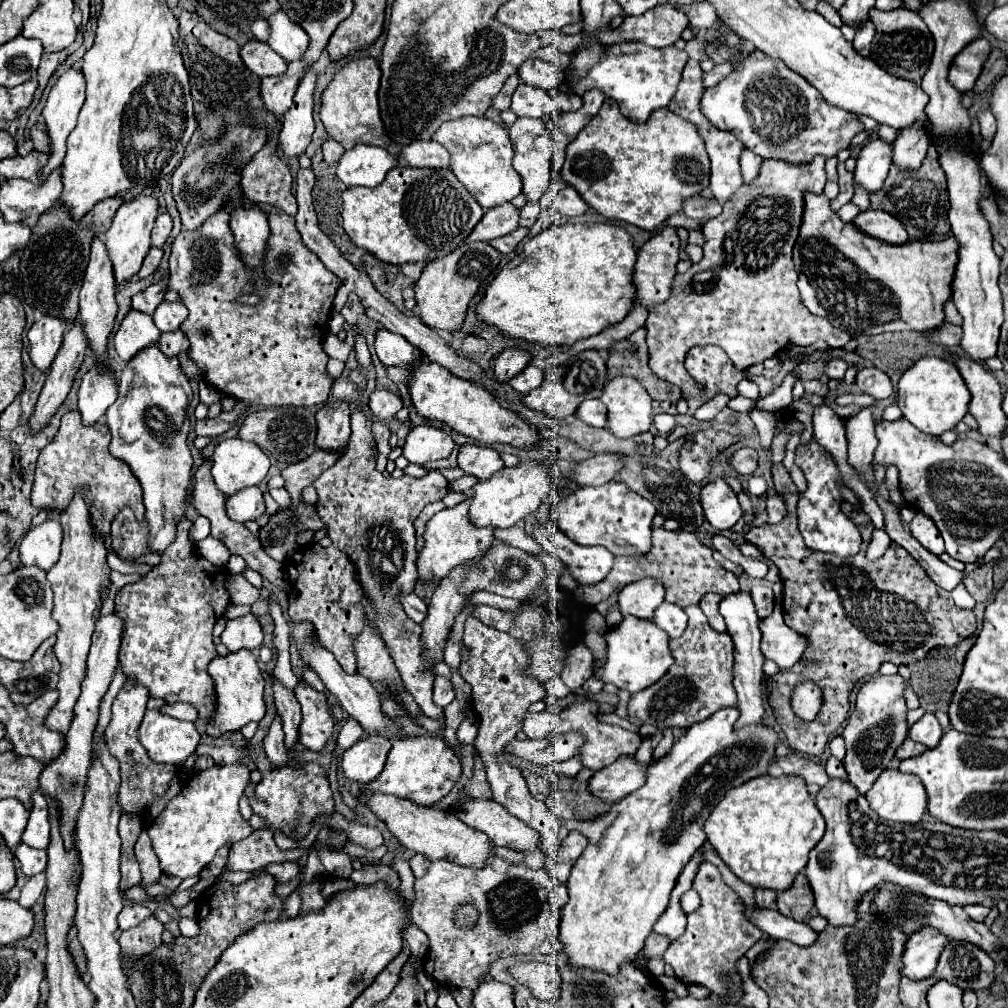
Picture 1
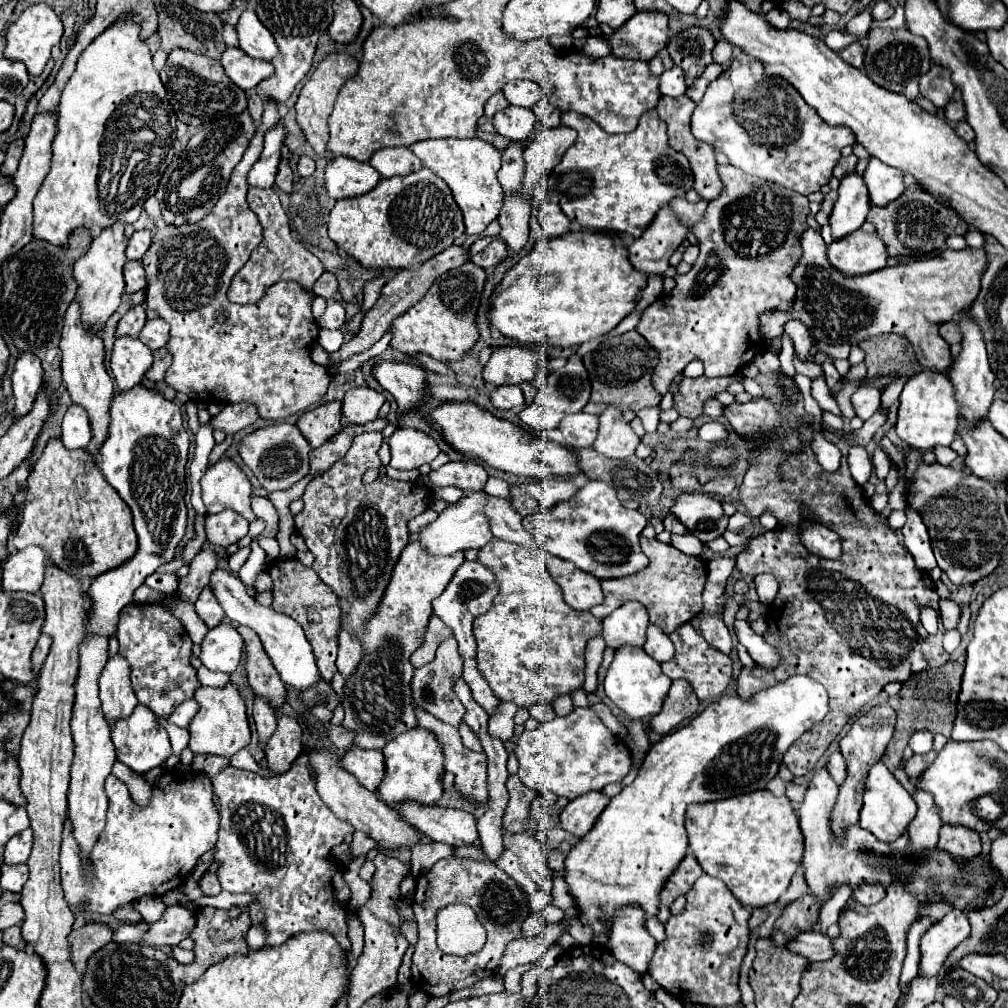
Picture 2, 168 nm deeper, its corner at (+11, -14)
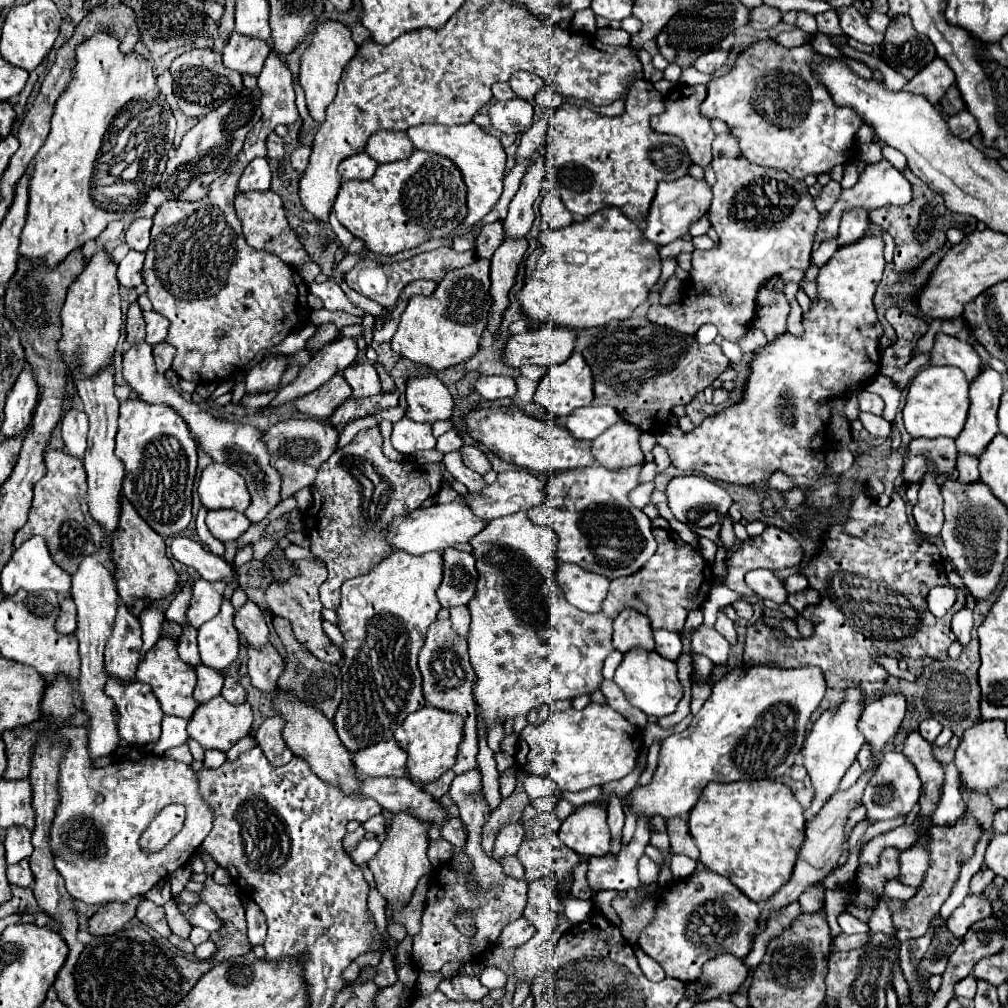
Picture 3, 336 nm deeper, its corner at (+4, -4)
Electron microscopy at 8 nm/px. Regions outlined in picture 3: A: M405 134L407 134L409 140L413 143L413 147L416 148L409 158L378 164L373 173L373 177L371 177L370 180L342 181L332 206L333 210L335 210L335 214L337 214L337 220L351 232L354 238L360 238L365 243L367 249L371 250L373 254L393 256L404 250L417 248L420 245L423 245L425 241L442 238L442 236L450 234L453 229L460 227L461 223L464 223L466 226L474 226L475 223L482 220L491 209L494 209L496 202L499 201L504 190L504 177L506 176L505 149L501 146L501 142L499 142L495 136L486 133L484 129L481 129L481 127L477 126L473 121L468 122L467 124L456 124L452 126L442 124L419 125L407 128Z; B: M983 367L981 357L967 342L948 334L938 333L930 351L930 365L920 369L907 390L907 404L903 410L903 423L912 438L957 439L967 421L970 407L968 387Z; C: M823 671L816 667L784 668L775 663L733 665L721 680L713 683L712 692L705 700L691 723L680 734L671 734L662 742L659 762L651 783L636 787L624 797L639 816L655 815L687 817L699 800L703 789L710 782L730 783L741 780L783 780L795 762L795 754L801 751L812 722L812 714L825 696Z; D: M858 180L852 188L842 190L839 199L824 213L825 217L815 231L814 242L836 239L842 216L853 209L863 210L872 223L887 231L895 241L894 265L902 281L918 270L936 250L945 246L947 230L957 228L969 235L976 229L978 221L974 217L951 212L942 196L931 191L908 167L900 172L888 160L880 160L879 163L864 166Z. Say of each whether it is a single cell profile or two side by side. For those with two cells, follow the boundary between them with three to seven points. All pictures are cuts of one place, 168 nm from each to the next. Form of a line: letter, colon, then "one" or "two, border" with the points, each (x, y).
A: two, border (416, 149), (444, 155), (457, 166), (467, 192), (467, 213), (463, 222)
B: two, border (930, 365), (955, 365), (961, 370), (969, 383)
C: one
D: two, border (902, 172), (910, 183), (911, 199), (903, 205), (882, 206), (872, 209), (868, 213)

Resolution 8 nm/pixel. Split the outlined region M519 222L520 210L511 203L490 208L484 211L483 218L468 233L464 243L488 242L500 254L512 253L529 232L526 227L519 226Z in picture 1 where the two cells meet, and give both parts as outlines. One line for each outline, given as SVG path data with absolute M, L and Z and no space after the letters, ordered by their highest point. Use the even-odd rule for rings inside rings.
M504 203L498 207L484 211L483 218L479 220L472 232L468 233L464 243L477 241L490 242L493 238L505 236L519 226L520 210L511 203Z
M518 226L515 230L512 230L512 232L505 234L505 236L493 238L488 244L492 246L492 248L495 248L495 251L500 252L500 254L509 254L510 252L514 252L517 244L528 235L528 232L529 229L526 227Z

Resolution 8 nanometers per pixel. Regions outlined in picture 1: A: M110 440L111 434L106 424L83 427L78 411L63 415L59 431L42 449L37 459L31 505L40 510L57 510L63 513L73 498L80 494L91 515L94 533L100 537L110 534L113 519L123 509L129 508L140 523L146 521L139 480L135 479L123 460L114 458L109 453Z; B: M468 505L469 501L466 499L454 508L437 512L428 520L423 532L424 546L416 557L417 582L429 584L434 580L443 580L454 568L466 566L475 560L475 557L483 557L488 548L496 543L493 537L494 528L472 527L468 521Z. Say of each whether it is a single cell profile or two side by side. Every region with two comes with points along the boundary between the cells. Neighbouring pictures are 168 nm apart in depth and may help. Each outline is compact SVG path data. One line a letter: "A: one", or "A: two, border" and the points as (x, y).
A: one
B: one

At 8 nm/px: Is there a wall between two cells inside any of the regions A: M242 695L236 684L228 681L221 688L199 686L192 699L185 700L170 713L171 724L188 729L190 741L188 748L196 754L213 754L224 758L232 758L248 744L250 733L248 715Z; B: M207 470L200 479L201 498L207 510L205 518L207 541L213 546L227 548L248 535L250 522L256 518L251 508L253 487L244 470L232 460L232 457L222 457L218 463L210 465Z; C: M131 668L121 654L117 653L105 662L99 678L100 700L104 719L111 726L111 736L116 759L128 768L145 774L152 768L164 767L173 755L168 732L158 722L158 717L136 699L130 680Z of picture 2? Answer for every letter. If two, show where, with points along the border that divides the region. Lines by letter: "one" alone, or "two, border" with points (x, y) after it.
A: two, border (193, 696), (198, 708), (187, 725), (188, 728)
B: two, border (207, 515), (230, 508), (234, 509), (249, 522)
C: two, border (139, 703), (128, 717), (118, 719), (112, 727)

